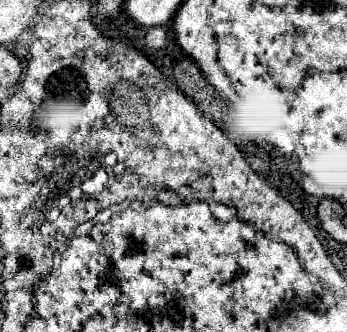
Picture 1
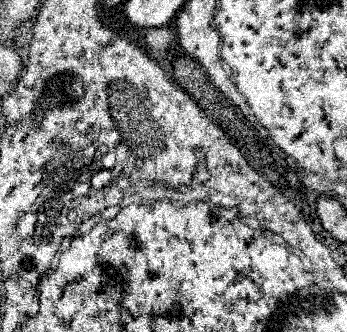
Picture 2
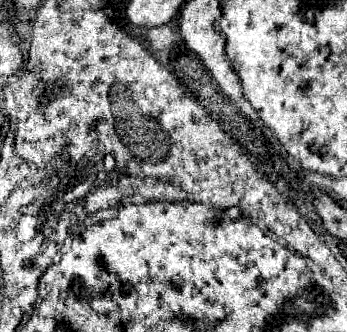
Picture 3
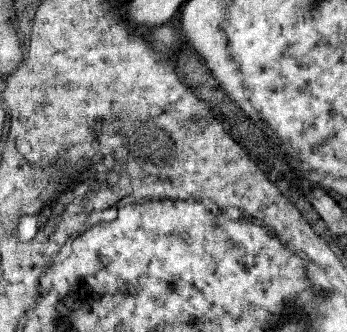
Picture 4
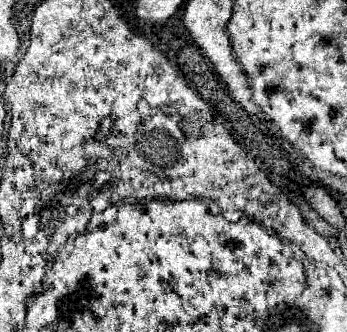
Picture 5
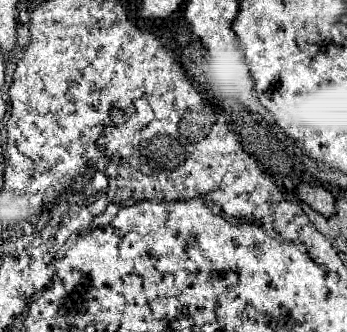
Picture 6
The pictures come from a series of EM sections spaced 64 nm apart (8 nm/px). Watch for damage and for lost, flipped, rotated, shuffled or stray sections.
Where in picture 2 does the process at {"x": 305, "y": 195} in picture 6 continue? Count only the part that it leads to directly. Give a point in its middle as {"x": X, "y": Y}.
{"x": 334, "y": 217}

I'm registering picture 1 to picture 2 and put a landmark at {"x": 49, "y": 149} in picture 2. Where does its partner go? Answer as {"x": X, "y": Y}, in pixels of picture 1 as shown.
{"x": 49, "y": 149}

